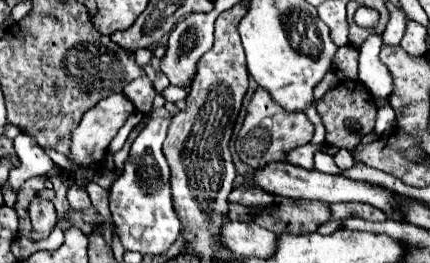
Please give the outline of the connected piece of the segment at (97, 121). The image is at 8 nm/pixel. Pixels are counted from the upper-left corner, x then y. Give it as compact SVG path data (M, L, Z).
M123 92L99 100L95 104L95 108L87 110L81 124L73 130L73 142L71 142L71 156L69 158L73 162L77 162L79 166L101 166L101 160L103 160L111 140L117 136L119 128L127 122L127 118L131 116L133 110L135 110L133 102L129 102L129 98Z

